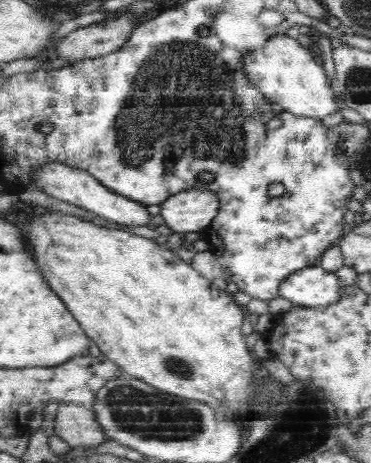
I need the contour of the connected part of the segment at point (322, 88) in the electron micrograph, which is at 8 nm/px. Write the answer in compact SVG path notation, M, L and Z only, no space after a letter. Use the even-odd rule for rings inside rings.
M278 35L269 40L262 47L262 51L246 59L246 74L265 94L270 104L284 112L321 121L328 115L338 115L342 108L347 108L338 101L337 91L332 89L332 81L326 69L298 43L296 38Z

